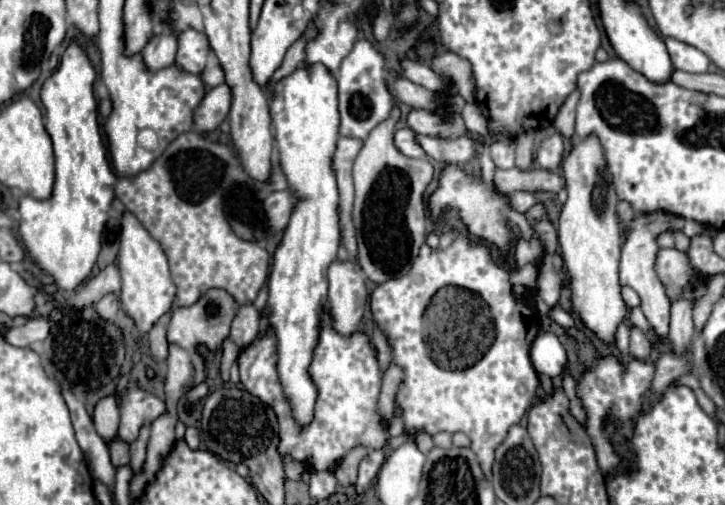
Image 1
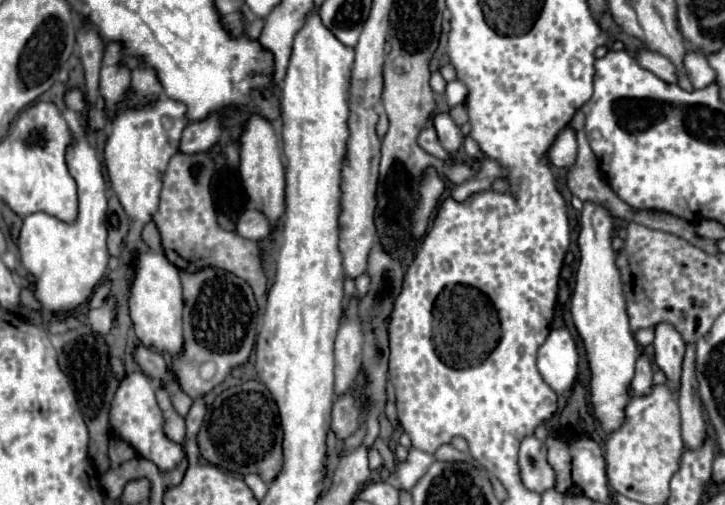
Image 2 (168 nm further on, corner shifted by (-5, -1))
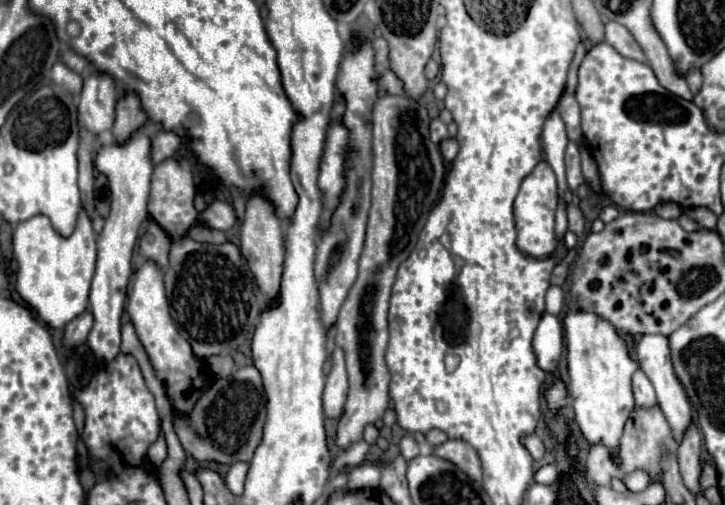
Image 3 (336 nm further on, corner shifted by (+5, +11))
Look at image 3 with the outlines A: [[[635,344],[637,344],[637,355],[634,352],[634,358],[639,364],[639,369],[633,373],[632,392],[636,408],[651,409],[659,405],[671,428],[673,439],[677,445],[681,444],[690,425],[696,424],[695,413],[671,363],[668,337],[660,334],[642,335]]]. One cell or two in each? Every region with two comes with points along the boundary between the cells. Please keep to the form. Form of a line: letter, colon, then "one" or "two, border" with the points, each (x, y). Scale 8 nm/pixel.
A: two, border (639, 369), (652, 385), (658, 404)

